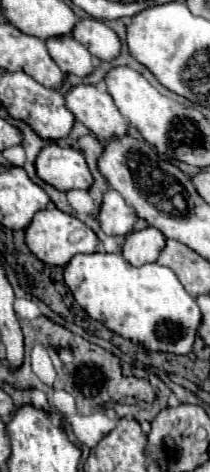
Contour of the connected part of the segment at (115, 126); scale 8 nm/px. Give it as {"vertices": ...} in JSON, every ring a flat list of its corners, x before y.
{"vertices":[[75,85,65,93,65,105,99,141,109,141,113,135,127,133,127,119,115,107,107,91,95,85]]}

